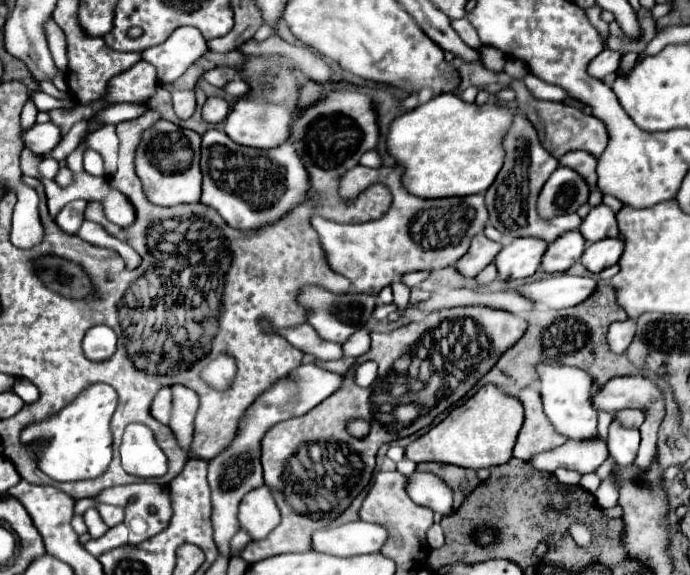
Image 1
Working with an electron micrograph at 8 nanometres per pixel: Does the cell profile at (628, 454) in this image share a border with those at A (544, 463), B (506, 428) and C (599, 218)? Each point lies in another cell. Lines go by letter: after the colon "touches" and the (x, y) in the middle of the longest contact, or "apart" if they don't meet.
A: touches (607, 448)
B: apart
C: apart

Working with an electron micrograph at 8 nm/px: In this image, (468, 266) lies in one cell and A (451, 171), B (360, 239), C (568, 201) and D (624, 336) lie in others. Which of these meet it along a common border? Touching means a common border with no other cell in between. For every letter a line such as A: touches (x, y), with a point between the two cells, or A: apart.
A: apart
B: touches (469, 247)
C: apart
D: apart

